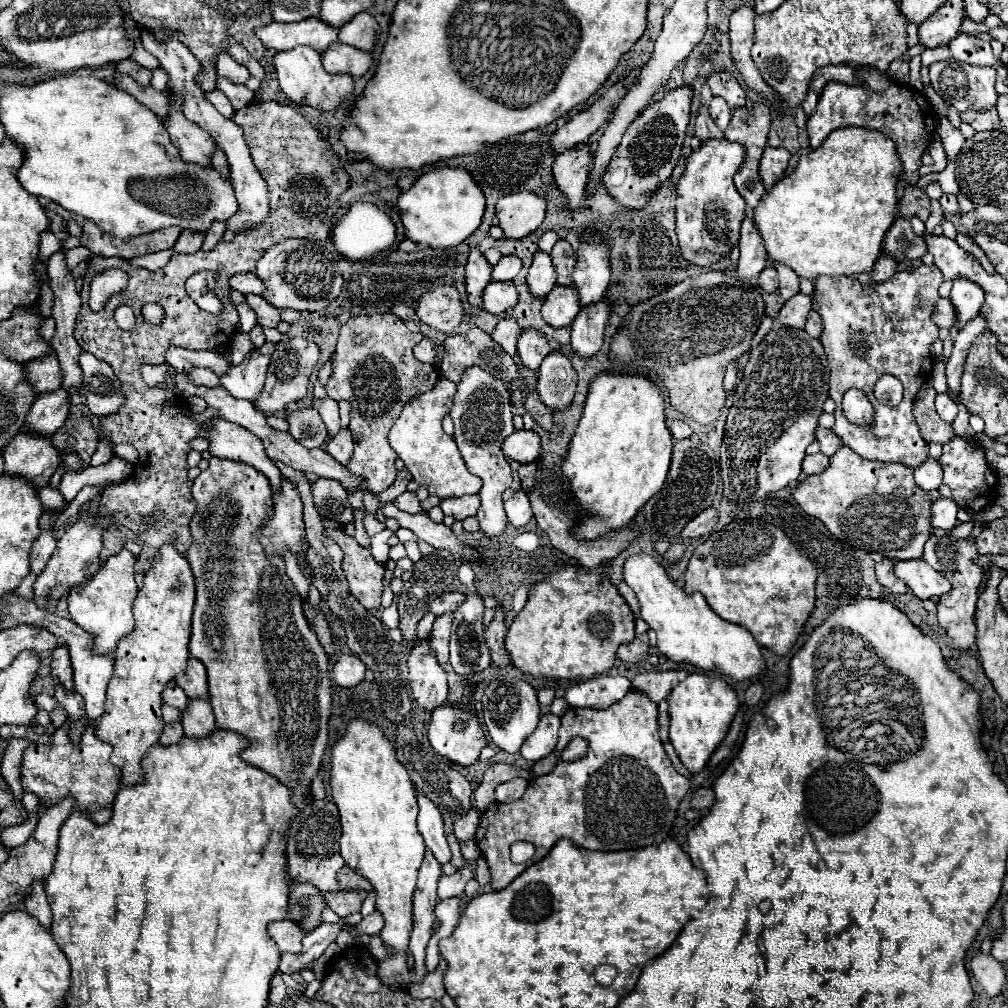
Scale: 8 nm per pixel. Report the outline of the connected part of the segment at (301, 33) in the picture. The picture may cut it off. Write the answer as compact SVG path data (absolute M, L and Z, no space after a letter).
M308 18L292 24L268 24L256 28L256 36L270 50L294 50L296 46L310 46L316 52L324 52L332 42L336 42L338 30L324 24L318 18Z

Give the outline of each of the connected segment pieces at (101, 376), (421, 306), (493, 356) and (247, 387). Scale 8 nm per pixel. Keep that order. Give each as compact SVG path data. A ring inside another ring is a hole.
M88 352L80 354L80 366L84 370L82 394L86 398L86 406L94 416L110 416L118 412L126 398L120 380L112 372L104 360L96 360Z
M450 286L434 288L432 292L428 292L428 296L420 298L416 314L428 326L446 334L454 334L464 314L460 304L460 294L456 292L456 288Z
M472 328L472 330L468 330L466 334L448 336L448 338L444 340L442 348L444 348L444 358L442 358L442 362L440 362L440 372L442 372L444 378L448 378L448 380L452 380L452 382L456 382L456 384L460 382L460 376L462 376L462 372L464 372L468 366L478 364L478 366L490 370L490 372L492 372L494 376L498 376L500 380L504 380L504 384L514 382L514 384L526 388L526 382L522 382L520 376L518 376L518 366L514 364L514 360L512 360L484 330L480 330L480 328Z
M252 354L250 360L244 360L240 366L230 366L228 374L224 374L222 386L234 396L254 402L264 388L264 376L268 368L268 356Z

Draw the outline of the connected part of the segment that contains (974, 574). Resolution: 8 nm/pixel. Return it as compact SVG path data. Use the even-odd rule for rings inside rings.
M934 534L930 536L930 540L924 546L924 560L938 570L942 576L946 576L952 582L952 590L944 596L940 596L938 602L938 622L940 626L948 632L948 636L954 640L954 646L960 650L970 650L974 646L974 638L976 638L976 602L978 602L978 588L982 584L982 576L984 576L984 568L976 562L976 558L980 558L980 552L976 548L976 540L974 538L962 538L962 540L948 540L942 542L942 538L936 538Z

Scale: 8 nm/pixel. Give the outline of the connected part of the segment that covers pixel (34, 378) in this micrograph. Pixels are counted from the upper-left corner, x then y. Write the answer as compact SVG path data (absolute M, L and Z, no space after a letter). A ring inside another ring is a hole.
M56 356L30 360L26 364L26 380L30 382L36 394L56 392L60 388L60 366Z

